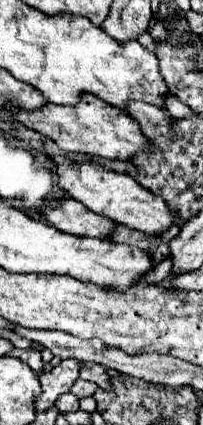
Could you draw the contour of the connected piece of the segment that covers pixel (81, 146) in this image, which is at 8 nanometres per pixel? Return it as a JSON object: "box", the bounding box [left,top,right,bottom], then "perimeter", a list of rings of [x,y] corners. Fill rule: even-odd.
{"box":[16,96,152,160],"perimeter":[[[82,96],[82,100],[76,106],[56,106],[46,104],[40,110],[18,110],[16,112],[18,122],[22,122],[26,128],[32,128],[50,140],[58,144],[64,152],[80,152],[90,154],[106,160],[130,160],[132,154],[140,150],[152,150],[152,142],[144,138],[140,126],[136,126],[136,120],[128,114],[108,106],[106,102],[100,102],[96,96]]]}

